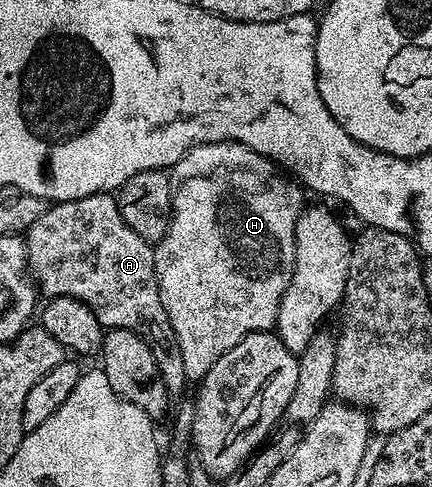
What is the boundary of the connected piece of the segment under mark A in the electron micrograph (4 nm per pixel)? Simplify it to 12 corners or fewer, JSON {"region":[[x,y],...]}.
{"region":[[110,193],[48,205],[27,269],[188,385],[155,246]]}

